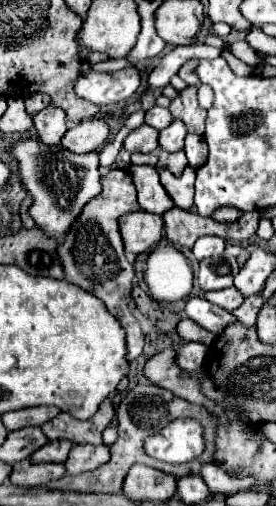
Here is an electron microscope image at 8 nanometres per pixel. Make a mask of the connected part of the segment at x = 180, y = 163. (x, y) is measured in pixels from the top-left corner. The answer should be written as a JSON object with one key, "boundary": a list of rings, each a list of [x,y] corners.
{"boundary":[[[158,147],[155,152],[162,158],[156,164],[157,169],[161,169],[162,165],[168,165],[174,175],[182,175],[182,169],[186,167],[186,155],[182,151],[169,153]]]}

